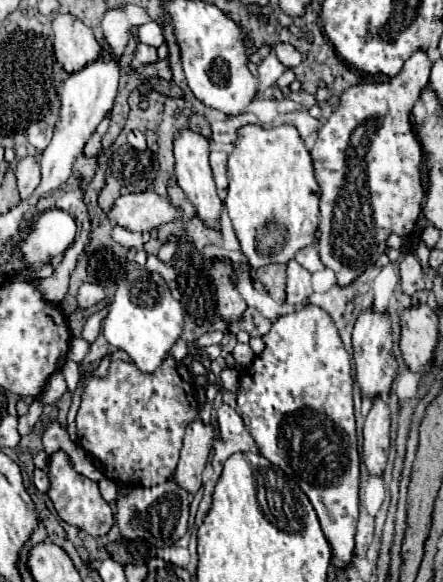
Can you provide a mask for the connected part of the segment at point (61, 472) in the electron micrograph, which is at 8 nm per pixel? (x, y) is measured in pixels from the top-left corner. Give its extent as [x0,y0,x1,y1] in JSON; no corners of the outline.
[48,451,114,537]

